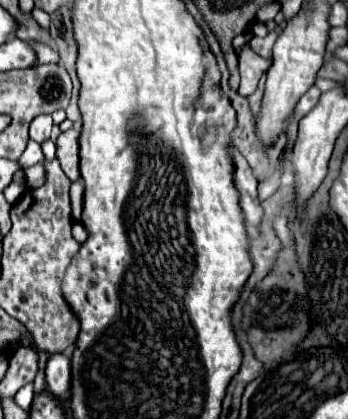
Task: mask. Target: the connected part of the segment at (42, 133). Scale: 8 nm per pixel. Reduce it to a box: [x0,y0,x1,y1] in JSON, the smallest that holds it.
[29,116,53,144]

